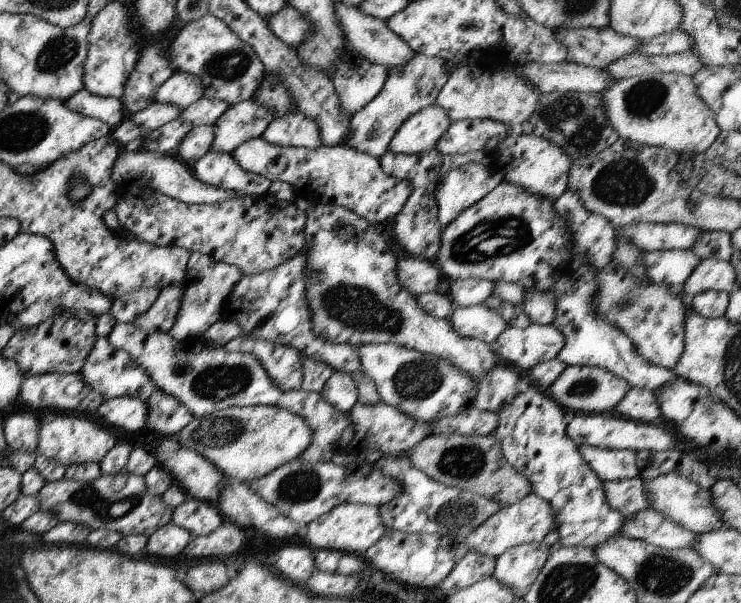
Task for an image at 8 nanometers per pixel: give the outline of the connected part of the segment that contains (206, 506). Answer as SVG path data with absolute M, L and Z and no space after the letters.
M185 494L185 500L172 509L170 522L194 536L213 532L223 521L216 503L197 500Z

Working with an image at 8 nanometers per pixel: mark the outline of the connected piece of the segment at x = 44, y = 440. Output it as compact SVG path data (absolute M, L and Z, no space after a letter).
M40 413L37 432L37 455L59 462L61 466L75 464L100 464L103 456L120 441L120 434L102 422L86 418L82 413Z

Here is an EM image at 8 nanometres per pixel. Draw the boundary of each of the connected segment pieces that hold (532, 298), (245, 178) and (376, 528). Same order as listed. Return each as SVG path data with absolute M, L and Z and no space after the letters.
M525 286L525 298L521 302L520 309L533 324L551 324L555 318L555 302L557 294L553 292L539 292Z
M209 152L192 164L192 175L209 186L217 186L236 195L259 196L266 193L269 183L261 175L244 171L231 153Z
M353 503L334 506L306 525L307 532L302 540L304 543L318 550L336 550L356 555L363 555L365 550L373 546L387 531L379 520L378 506Z

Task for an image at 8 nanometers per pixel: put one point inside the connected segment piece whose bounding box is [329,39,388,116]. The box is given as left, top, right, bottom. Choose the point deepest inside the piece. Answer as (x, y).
(356, 81)

